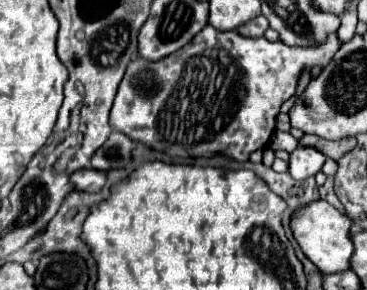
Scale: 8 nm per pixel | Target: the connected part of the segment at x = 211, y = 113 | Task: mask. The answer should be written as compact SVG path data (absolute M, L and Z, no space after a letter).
M208 24L188 46L164 60L148 62L144 58L136 58L128 64L114 98L110 126L126 134L130 140L142 142L172 158L212 158L220 154L236 162L246 162L254 150L268 146L280 106L294 96L302 70L328 66L338 48L340 42L336 34L330 34L330 42L326 42L326 46L302 48L270 42L266 38L244 38L234 30L220 32Z

